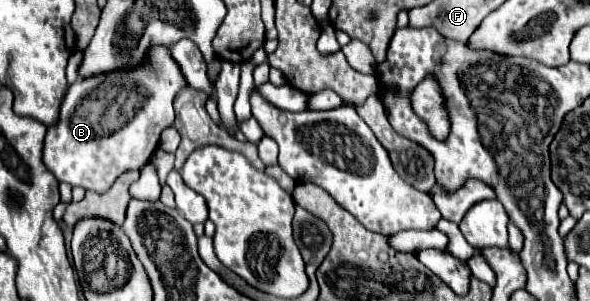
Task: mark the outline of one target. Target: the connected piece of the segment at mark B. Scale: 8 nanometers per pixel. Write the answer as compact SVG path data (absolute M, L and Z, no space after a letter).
M152 45L148 49L146 59L132 69L100 73L72 83L66 93L66 99L62 101L60 123L48 127L46 133L46 143L44 143L46 167L56 175L60 183L66 181L72 187L82 185L84 189L94 189L94 191L110 189L122 171L134 167L140 169L150 161L150 157L158 147L160 133L174 123L174 105L172 105L174 97L186 85L188 83L180 71L180 65L174 61L170 49L164 45Z

